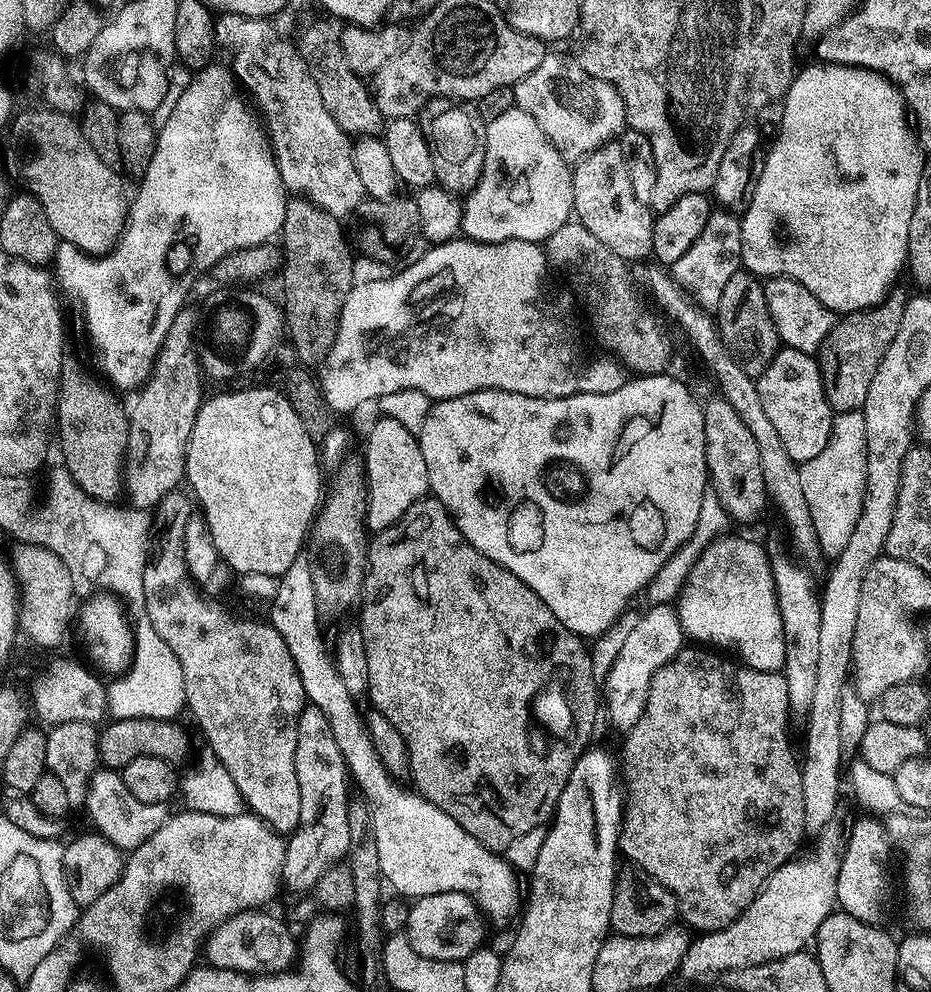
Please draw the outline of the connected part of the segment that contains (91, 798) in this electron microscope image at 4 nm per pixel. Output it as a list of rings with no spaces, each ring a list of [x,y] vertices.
[[[98,770],[88,784],[88,799],[86,813],[92,819],[97,833],[121,850],[131,850],[142,846],[146,838],[150,838],[164,825],[170,812],[163,804],[143,804],[126,790],[126,782],[122,782],[119,771]]]

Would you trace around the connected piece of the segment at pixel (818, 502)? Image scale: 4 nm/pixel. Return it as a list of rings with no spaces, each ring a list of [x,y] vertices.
[[[863,411],[835,413],[826,450],[822,450],[818,458],[810,458],[799,465],[799,470],[802,495],[808,507],[806,519],[814,522],[819,555],[840,556],[858,523],[858,514],[862,514],[866,490],[866,422]]]

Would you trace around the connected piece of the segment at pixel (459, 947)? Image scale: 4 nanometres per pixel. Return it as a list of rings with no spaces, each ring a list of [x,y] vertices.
[[[439,892],[419,897],[408,912],[408,941],[422,958],[463,961],[485,943],[485,917],[472,897],[461,892]]]

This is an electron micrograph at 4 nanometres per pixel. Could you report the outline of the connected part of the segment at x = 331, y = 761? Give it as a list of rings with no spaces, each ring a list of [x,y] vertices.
[[[308,704],[298,718],[294,770],[298,774],[298,790],[302,798],[300,826],[348,824],[350,776],[338,750],[338,742],[334,742],[334,734],[330,734],[330,722],[326,722],[326,714],[322,714],[322,710],[313,704]]]

